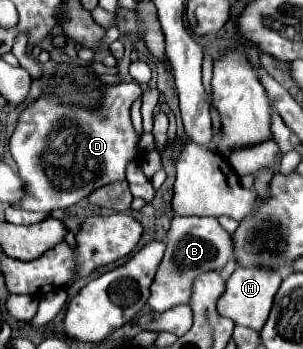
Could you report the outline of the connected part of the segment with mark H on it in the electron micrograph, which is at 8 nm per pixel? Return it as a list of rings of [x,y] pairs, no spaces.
[[[247,266],[247,268],[237,268],[231,278],[227,280],[227,290],[225,294],[219,298],[219,314],[231,318],[237,326],[247,326],[253,330],[261,330],[263,324],[267,322],[271,304],[273,304],[273,296],[281,286],[281,272],[275,270],[263,270],[259,266]]]

